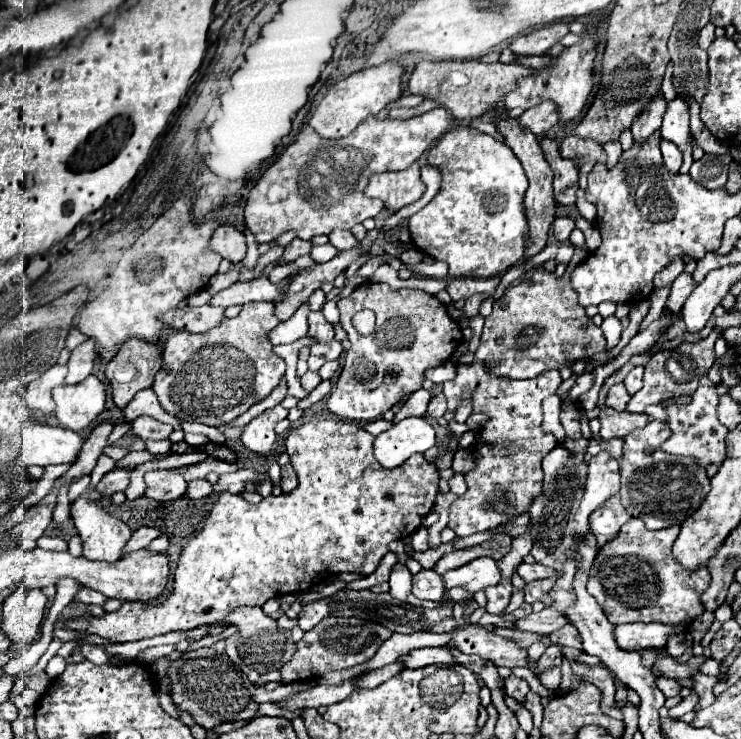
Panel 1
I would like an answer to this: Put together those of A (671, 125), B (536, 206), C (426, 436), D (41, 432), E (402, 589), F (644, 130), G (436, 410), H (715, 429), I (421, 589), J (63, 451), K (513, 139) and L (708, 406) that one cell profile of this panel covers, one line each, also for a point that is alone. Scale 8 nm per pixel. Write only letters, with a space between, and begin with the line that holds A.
A
B K
C
D J
E
F
G
H L
I

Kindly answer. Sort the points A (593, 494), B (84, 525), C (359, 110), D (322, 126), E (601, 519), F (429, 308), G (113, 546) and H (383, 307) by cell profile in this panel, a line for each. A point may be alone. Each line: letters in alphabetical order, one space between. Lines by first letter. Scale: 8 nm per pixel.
A
B G
C D
E
F H

